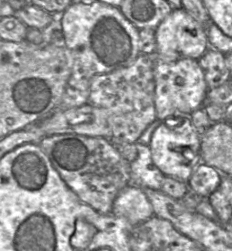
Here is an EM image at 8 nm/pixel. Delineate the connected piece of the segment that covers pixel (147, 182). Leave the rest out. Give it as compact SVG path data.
M134 143L137 154L131 162L132 184L140 188L160 190L165 175L154 164L149 145Z

